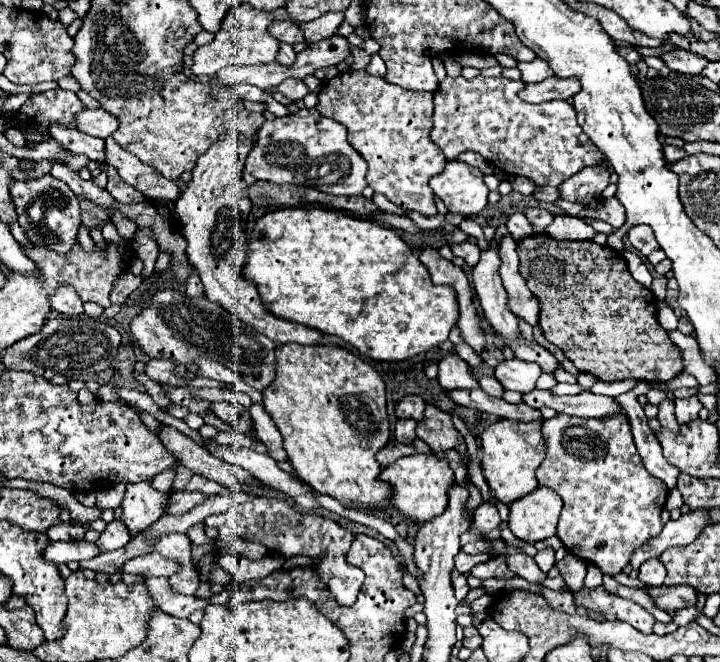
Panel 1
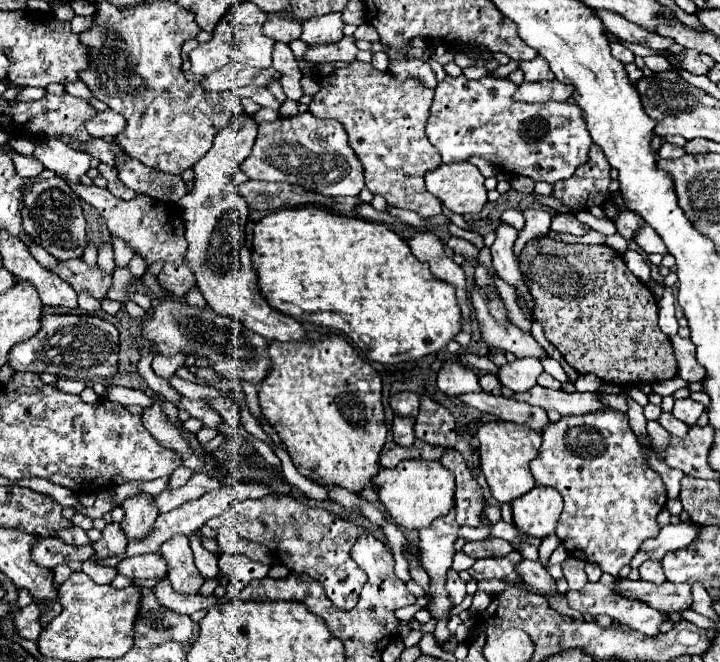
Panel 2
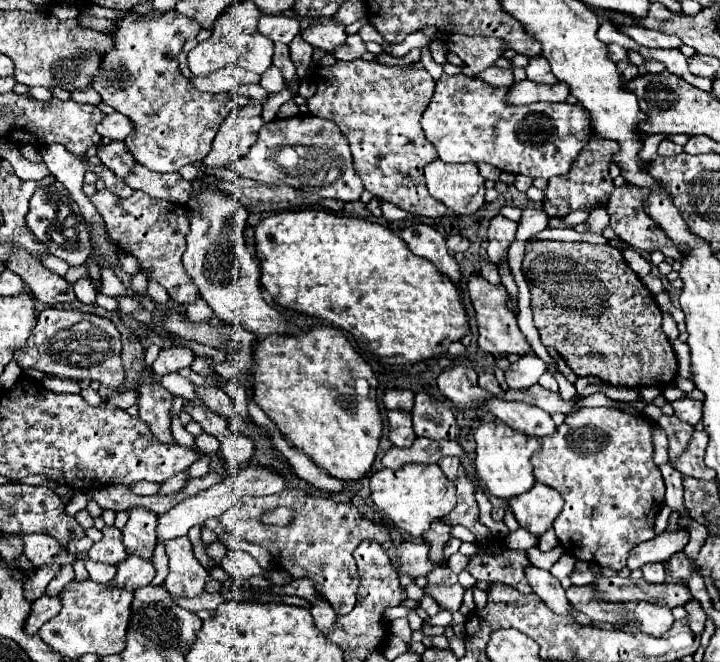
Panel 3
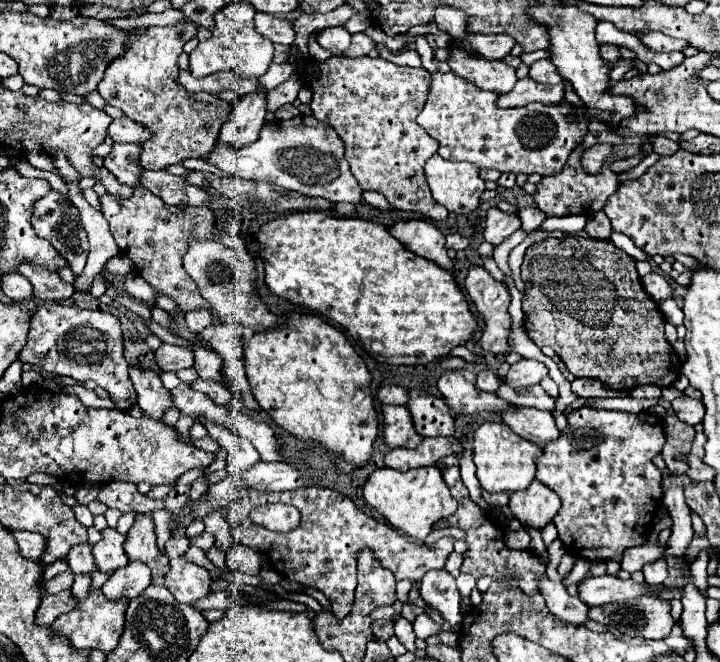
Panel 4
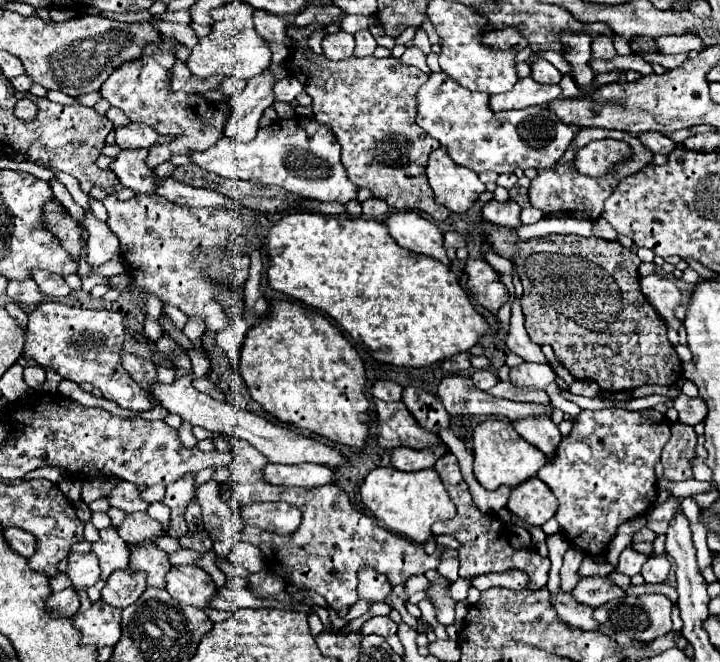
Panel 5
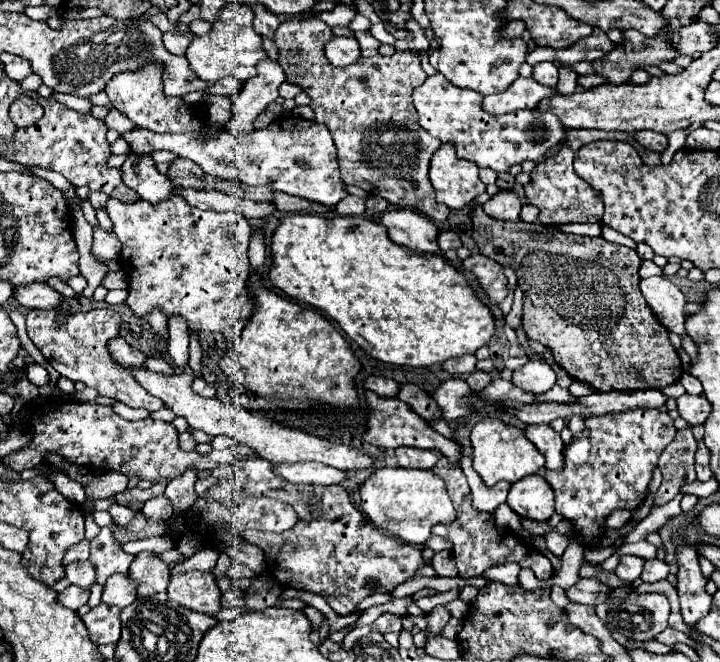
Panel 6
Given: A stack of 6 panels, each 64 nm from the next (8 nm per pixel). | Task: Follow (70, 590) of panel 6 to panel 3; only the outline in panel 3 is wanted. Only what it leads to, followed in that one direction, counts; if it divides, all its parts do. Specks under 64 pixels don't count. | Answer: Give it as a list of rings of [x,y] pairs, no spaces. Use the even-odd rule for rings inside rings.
[[[40,596],[38,600],[34,600],[32,604],[32,612],[30,618],[26,620],[26,632],[34,634],[38,632],[48,620],[52,620],[56,614],[60,612],[60,596]]]

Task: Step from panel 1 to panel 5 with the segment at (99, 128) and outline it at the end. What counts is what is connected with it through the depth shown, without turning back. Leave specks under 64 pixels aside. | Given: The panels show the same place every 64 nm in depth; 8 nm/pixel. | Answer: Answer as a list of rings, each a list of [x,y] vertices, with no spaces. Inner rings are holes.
[[[128,124],[124,128],[116,128],[116,144],[120,144],[122,148],[146,148],[150,150],[152,146],[158,146],[158,144],[164,144],[164,142],[170,142],[174,138],[166,138],[166,136],[160,136],[156,134],[152,128],[144,126],[144,124]]]

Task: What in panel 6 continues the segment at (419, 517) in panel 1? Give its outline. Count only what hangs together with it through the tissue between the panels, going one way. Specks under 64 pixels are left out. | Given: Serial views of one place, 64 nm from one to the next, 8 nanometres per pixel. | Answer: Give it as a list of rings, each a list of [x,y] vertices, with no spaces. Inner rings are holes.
[[[378,468],[360,486],[360,498],[362,510],[376,528],[388,530],[408,544],[424,544],[430,538],[432,526],[456,520],[456,510],[444,482],[430,470]]]

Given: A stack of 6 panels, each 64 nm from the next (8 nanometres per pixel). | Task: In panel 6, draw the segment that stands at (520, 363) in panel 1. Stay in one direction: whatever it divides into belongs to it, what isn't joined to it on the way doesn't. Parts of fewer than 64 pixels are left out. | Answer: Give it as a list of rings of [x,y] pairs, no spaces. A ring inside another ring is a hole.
[[[528,362],[522,368],[514,370],[512,382],[522,388],[524,392],[532,394],[544,394],[556,384],[556,374],[548,364],[540,362]]]

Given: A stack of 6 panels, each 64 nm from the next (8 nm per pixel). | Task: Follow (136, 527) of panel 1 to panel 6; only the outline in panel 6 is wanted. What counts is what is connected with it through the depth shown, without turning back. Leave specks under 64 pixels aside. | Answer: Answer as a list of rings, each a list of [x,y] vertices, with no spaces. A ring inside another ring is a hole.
[[[140,552],[130,564],[130,580],[136,582],[138,598],[148,598],[158,592],[166,592],[170,580],[170,568],[166,562],[154,558],[152,552]]]

